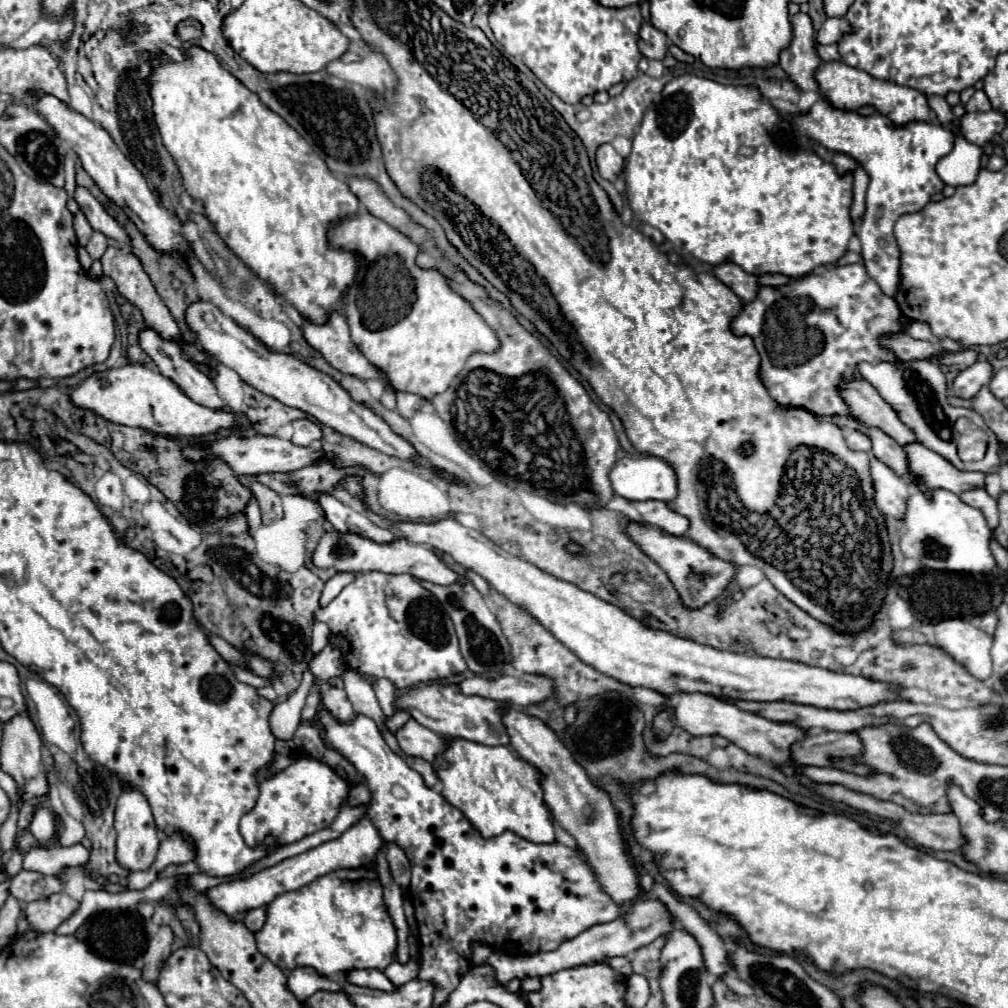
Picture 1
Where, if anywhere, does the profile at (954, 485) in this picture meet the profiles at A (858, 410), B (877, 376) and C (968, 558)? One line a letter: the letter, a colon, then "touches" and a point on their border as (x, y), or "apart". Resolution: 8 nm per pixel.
A: touches (909, 443)
B: touches (948, 459)
C: touches (945, 489)

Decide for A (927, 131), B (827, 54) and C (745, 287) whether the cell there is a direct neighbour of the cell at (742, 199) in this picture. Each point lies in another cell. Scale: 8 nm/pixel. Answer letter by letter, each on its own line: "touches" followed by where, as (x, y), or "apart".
A: touches (787, 132)
B: apart
C: touches (736, 265)

